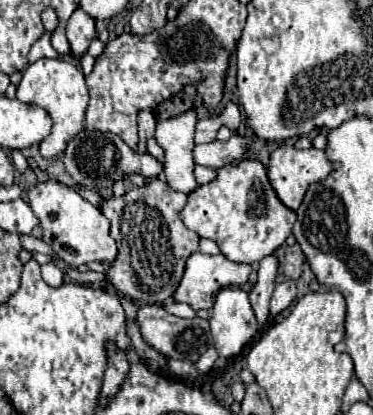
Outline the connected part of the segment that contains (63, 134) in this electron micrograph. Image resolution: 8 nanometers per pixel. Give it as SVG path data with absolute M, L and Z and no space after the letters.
M38 60L34 64L30 64L26 70L24 70L24 76L22 76L22 82L18 84L18 92L16 92L16 98L20 102L26 102L26 104L36 104L40 108L44 108L48 112L48 116L52 118L52 130L50 130L50 136L46 136L40 144L38 144L38 150L42 154L42 158L56 158L60 156L68 142L84 130L84 112L86 112L86 106L88 106L88 88L86 88L86 82L84 82L84 74L78 70L78 66L70 64L70 62L64 62L64 60Z

